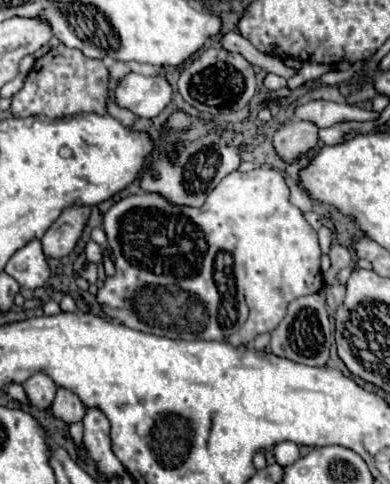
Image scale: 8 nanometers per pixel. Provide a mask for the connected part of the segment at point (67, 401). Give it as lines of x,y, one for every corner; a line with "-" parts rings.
57,388
57,396
55,396
53,404
51,404
51,410
59,420
63,420
67,424
79,422
83,418
83,414
85,414
83,402
67,388

